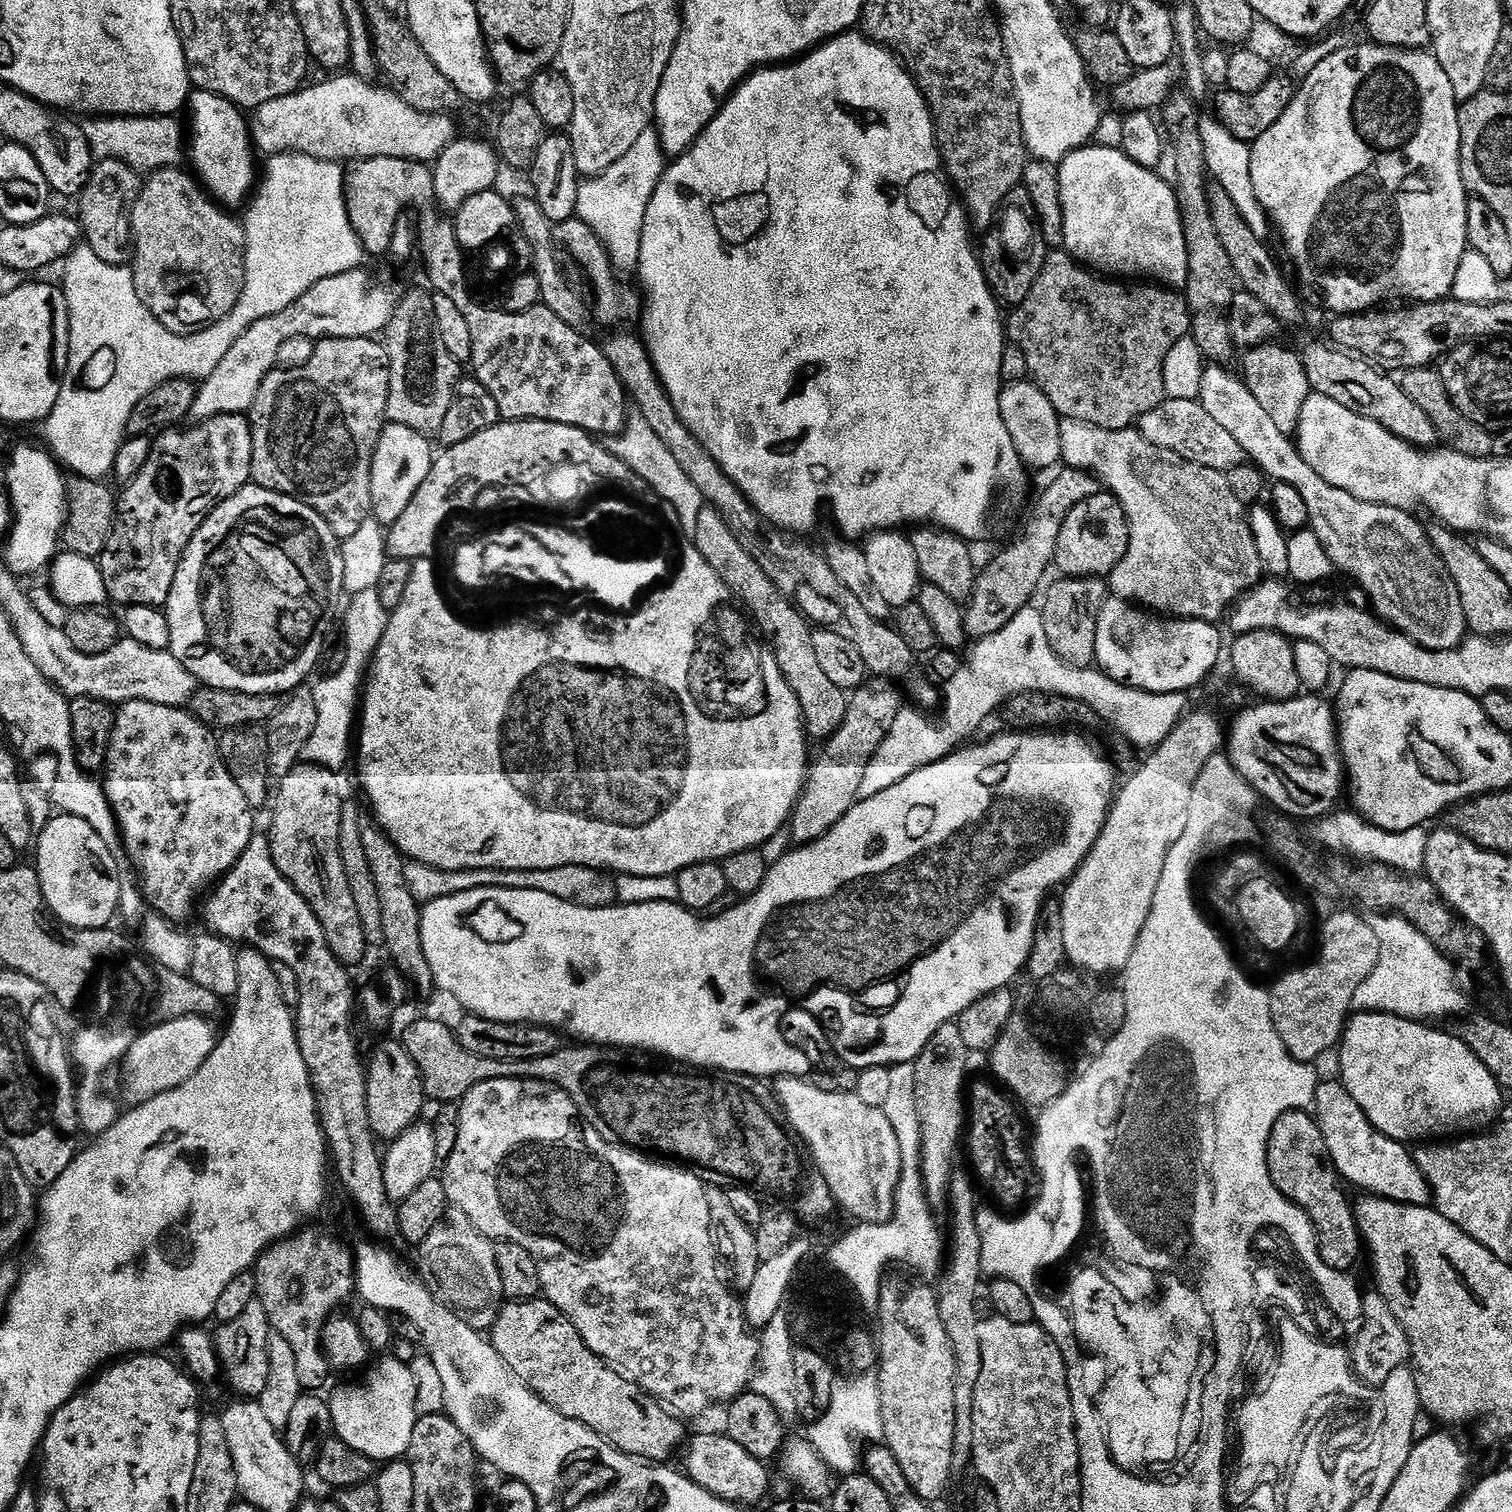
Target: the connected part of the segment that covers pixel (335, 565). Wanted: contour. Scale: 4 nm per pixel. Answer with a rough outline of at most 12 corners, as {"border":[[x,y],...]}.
{"border":[[245,486],[186,546],[170,650],[226,692],[292,692],[337,627],[344,549]]}

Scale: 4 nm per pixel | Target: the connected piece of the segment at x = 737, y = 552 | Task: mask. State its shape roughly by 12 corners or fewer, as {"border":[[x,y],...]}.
{"border":[[715,507],[694,538],[775,635],[780,668],[823,738],[848,700],[824,670],[807,617],[785,598]]}

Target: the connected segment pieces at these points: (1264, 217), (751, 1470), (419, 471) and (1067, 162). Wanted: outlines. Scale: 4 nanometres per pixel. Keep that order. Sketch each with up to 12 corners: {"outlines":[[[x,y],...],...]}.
{"outlines":[[[1212,114],[1199,137],[1209,175],[1237,215],[1267,239],[1257,198],[1252,150]],[[704,1432],[683,1467],[745,1506],[768,1492],[765,1461],[731,1435]],[[389,423],[374,454],[374,504],[406,510],[432,473],[429,437]],[[1119,148],[1059,165],[1077,257],[1188,282],[1173,185]]]}

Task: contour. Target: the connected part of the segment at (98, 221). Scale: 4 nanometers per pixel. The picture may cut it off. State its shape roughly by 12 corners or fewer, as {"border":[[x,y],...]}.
{"border":[[107,157],[90,178],[98,189],[82,210],[89,249],[116,267],[130,258],[124,196],[143,179]]}

